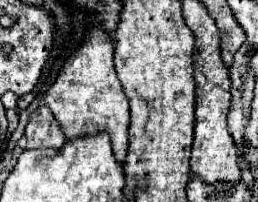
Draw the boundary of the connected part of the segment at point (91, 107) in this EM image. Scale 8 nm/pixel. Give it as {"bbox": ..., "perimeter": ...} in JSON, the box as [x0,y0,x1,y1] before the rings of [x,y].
{"bbox":[45,26,129,164],"perimeter":[[[93,26],[85,36],[83,46],[79,46],[65,62],[55,84],[45,94],[45,104],[51,108],[67,140],[97,136],[101,132],[109,134],[113,154],[117,162],[123,164],[129,146],[129,100],[121,90],[121,82],[113,66],[111,38],[101,28]]]}

